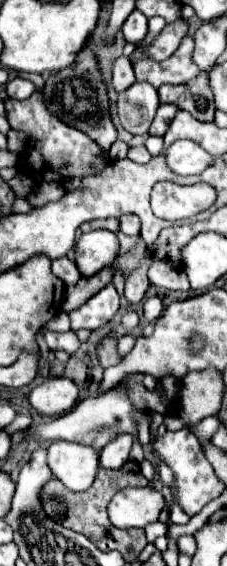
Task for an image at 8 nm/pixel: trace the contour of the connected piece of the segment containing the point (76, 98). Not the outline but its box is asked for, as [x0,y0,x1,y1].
[43,40,117,152]

